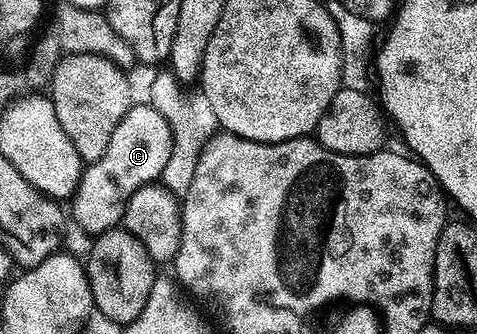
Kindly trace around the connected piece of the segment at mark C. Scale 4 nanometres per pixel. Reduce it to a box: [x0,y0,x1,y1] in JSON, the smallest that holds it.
[70,101,171,237]

